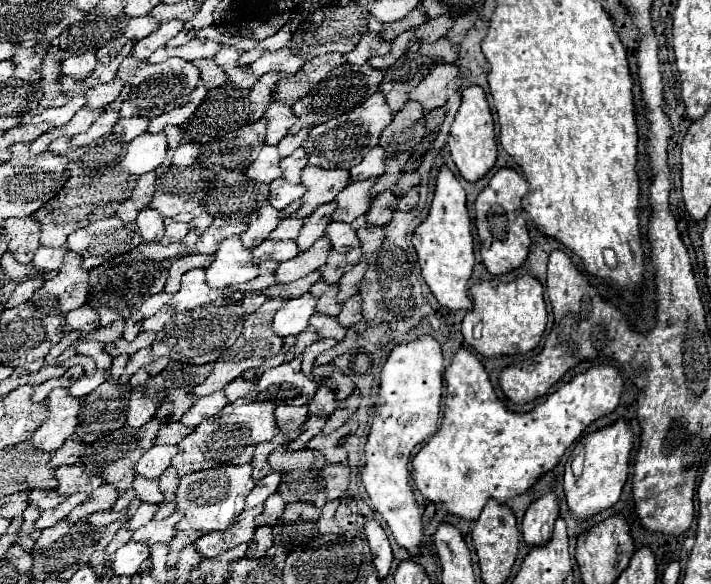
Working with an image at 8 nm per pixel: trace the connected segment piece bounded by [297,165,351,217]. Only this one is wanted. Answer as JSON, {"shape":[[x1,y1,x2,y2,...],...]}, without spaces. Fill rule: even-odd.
{"shape":[[305,167,301,175,301,183,307,187,307,193,303,195,303,207,299,209,299,217,311,215,319,205,335,201,337,193,343,191,351,181,349,169,345,171,331,171,323,167]]}

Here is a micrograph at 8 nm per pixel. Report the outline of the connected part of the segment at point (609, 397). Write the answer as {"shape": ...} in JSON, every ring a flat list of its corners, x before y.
{"shape":[[465,349,453,357,453,363,445,371,445,381,447,397,443,421,439,431,413,457,413,481,429,503,437,503,445,513,465,521,477,521,489,499,505,505,509,499,531,489,541,475,551,473,559,465,567,447,571,447,593,421,615,411,623,391,623,379,615,367,591,367,551,393,545,403,539,403,531,413,517,415,497,399,481,361]]}

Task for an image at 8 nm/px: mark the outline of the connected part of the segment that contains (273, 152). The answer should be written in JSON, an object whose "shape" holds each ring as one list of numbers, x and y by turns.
{"shape":[[265,145,261,149,261,153,259,153,259,159,249,165,249,169,245,171,245,175,249,179,253,179,253,181,259,181,259,183,271,183,271,181,275,181,277,177,283,175,283,171,279,167,281,159,283,157,279,155,277,147]]}

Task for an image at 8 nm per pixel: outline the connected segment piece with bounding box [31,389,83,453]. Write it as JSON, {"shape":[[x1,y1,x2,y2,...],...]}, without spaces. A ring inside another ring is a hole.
{"shape":[[55,389,45,403,51,411,51,419,43,423,39,431,35,431,31,443,33,447,51,453,63,447,63,443,73,437,75,427,79,425,79,409,83,399,71,397,67,389]]}

